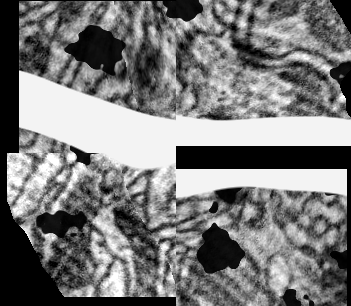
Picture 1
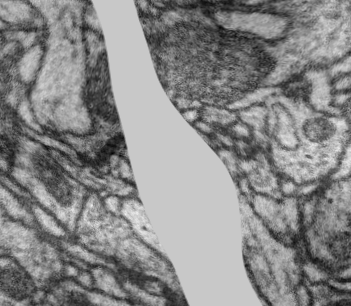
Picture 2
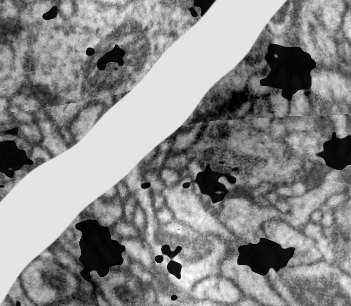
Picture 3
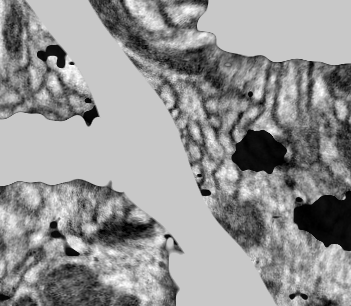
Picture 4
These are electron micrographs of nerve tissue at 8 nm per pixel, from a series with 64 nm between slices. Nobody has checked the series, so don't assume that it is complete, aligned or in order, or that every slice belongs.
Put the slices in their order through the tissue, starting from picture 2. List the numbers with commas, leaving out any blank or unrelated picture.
2, 1, 4, 3

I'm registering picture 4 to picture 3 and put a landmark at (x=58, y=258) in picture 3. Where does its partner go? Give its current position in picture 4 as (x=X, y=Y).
(x=326, y=96)

